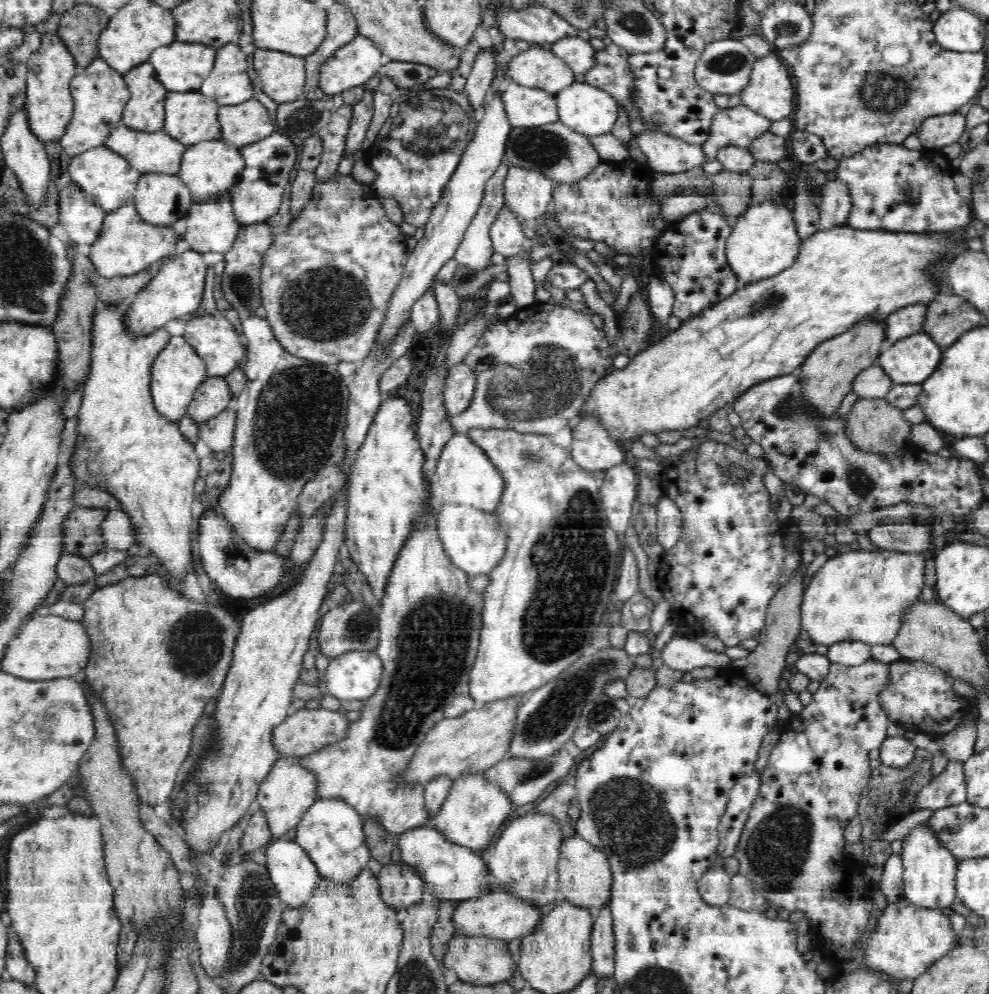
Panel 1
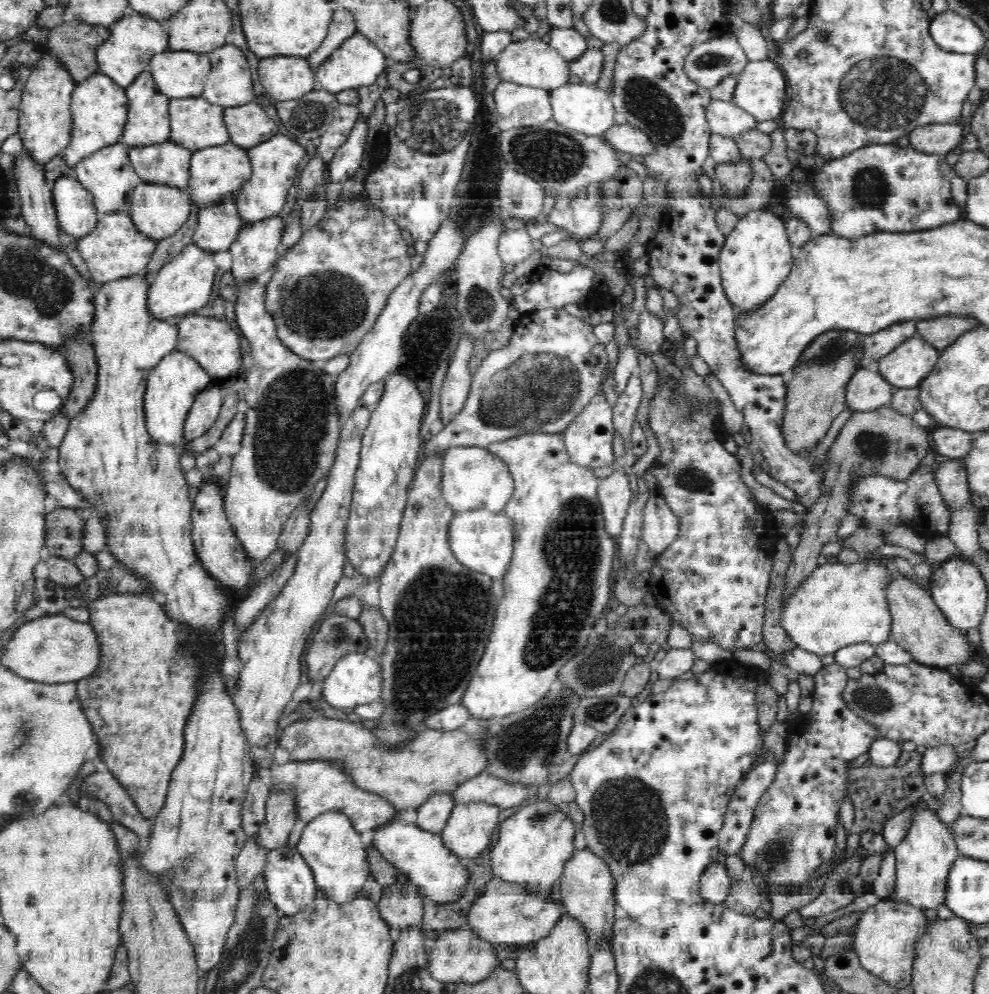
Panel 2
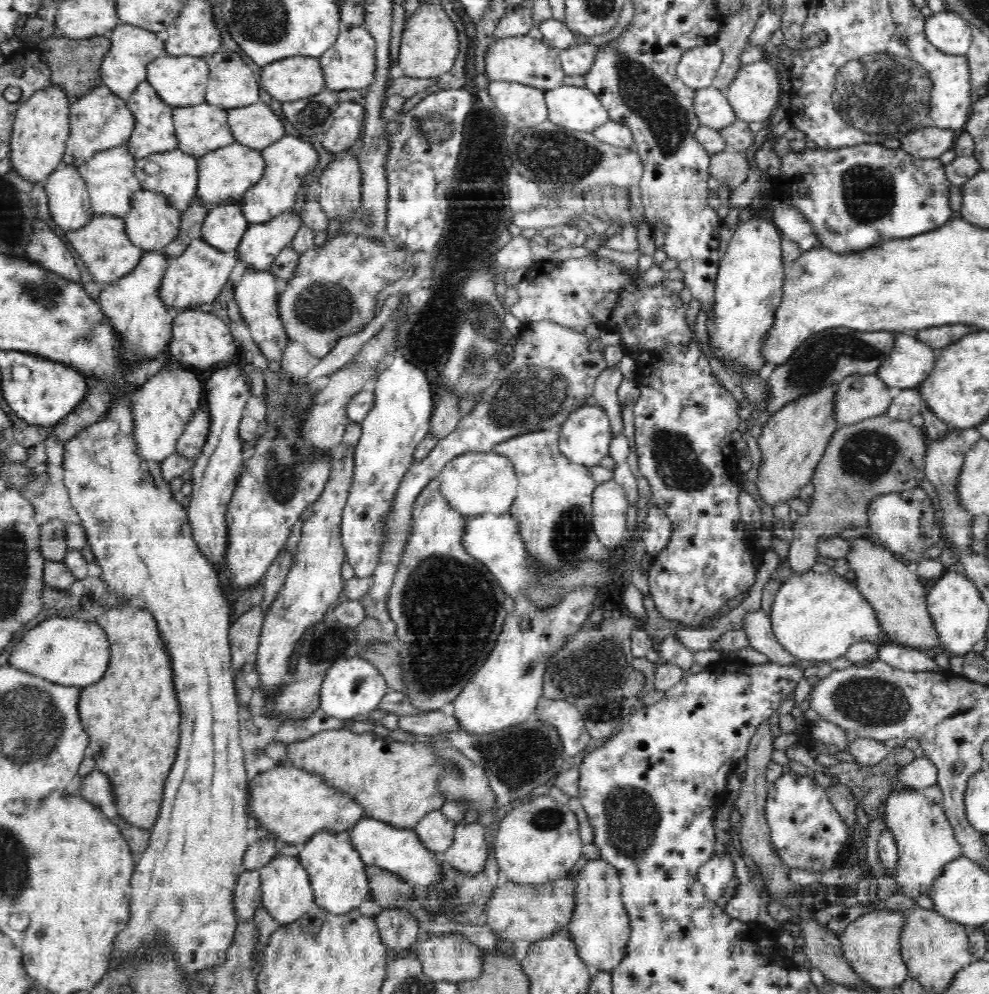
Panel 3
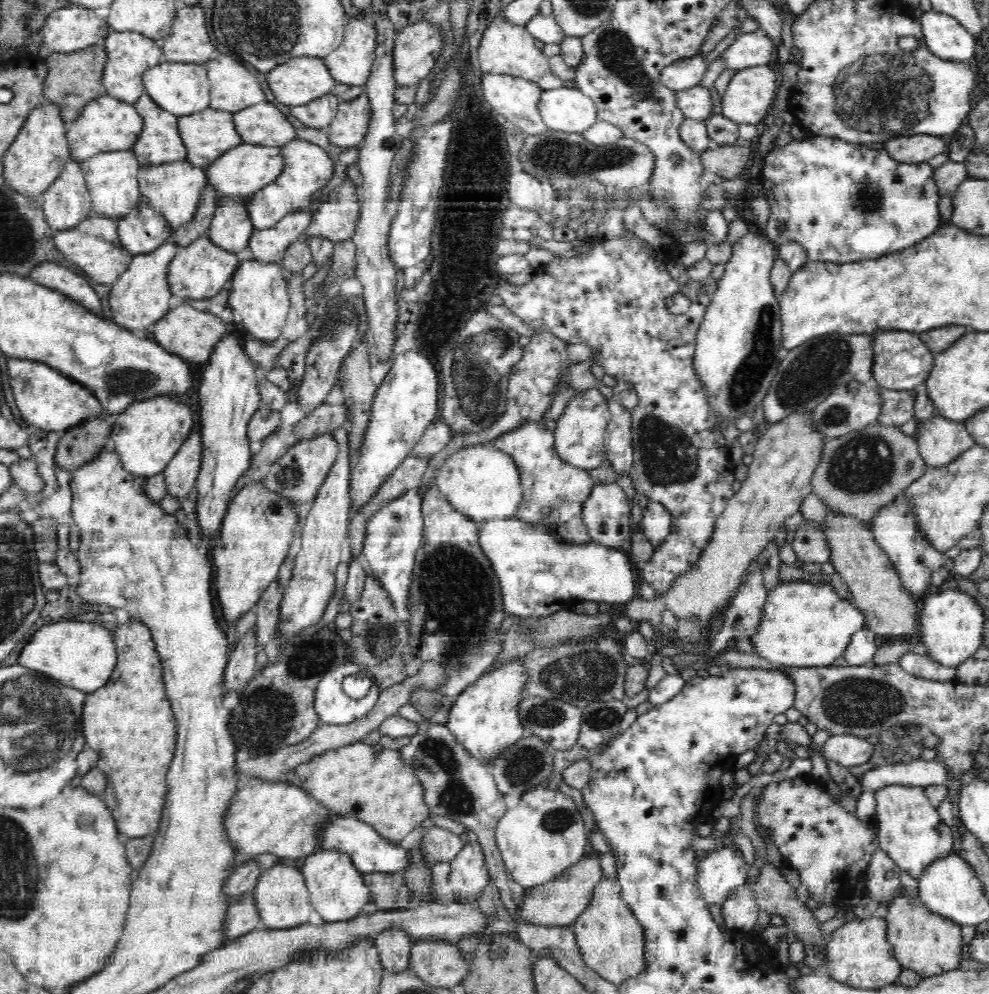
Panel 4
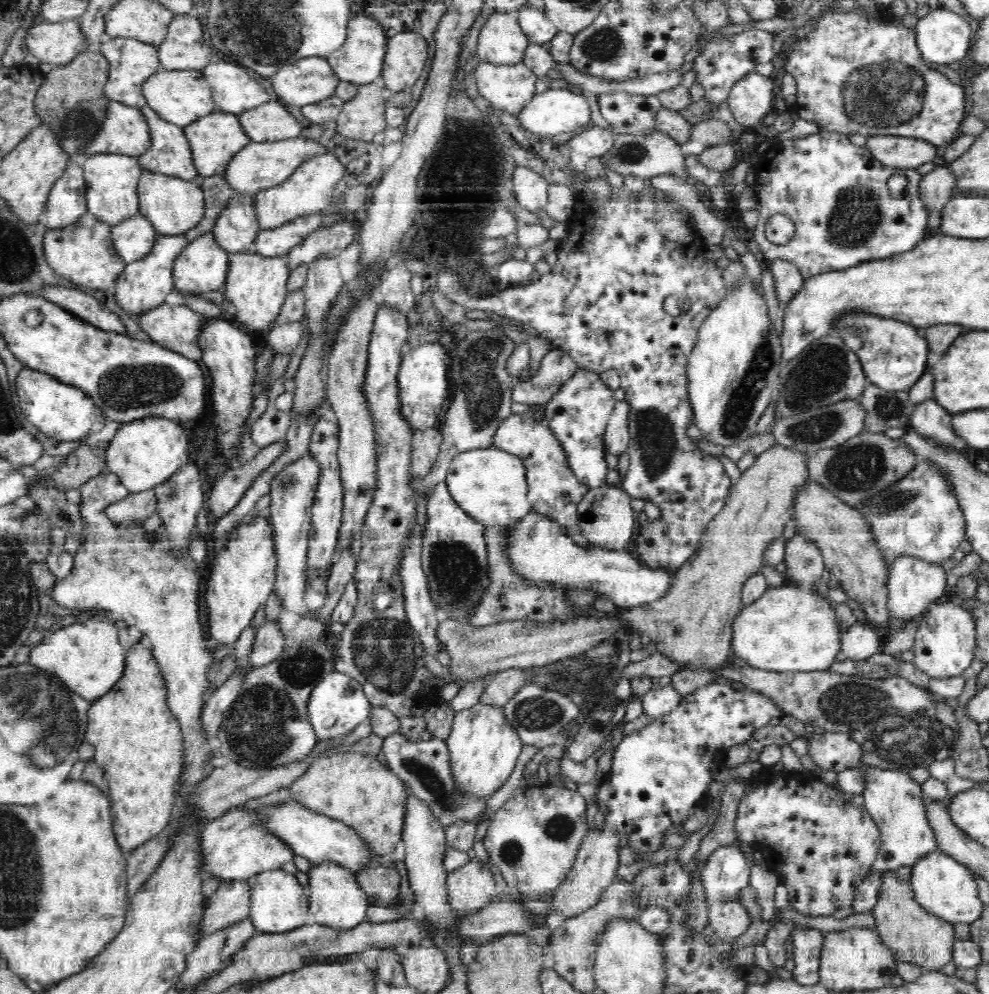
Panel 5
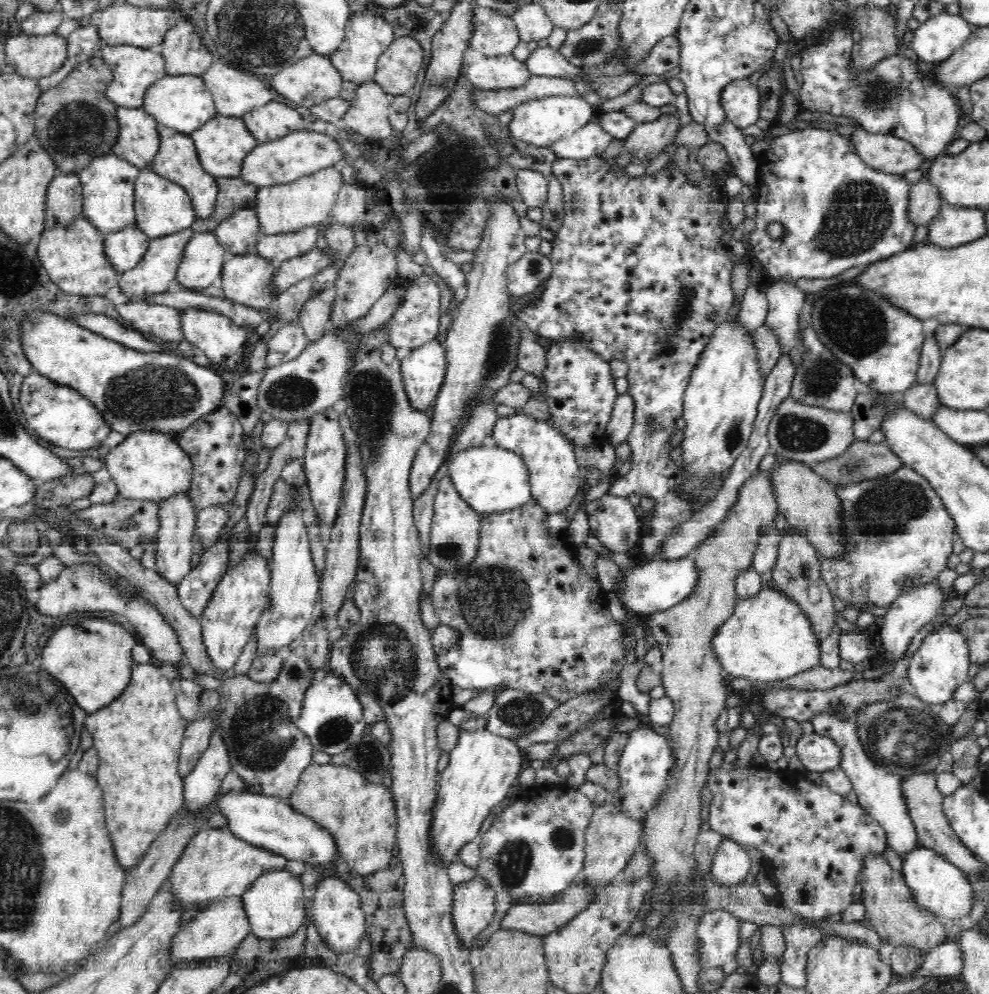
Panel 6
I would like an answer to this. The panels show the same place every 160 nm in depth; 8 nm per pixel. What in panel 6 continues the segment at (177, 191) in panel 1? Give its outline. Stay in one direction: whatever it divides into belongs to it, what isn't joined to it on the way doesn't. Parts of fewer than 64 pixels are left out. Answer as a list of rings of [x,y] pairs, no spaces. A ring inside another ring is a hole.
[[[136,223],[111,231],[105,238],[106,257],[120,274],[132,270],[149,249],[150,239]]]

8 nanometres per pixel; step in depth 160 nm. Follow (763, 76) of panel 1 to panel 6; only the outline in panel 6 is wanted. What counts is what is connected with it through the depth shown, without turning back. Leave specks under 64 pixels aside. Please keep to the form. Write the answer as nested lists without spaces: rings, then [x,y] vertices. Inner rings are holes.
[[[748,77],[731,82],[721,98],[725,116],[739,129],[754,124],[760,118],[760,93],[758,86]]]

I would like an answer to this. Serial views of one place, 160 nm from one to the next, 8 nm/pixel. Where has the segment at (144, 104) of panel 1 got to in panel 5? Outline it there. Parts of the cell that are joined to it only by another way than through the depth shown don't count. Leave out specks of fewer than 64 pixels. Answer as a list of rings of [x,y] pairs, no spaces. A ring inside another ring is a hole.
[[[147,104],[141,108],[150,129],[150,147],[138,156],[142,170],[154,174],[177,175],[184,179],[202,179],[192,162],[191,150],[184,129],[166,122]]]

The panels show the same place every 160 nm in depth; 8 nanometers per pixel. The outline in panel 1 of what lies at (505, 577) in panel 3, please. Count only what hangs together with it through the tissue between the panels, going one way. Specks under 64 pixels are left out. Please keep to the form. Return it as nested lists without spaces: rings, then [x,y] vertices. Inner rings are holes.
[[[441,503],[436,516],[439,540],[450,561],[468,575],[487,575],[502,560],[506,550],[506,533],[500,530],[498,517],[482,509],[458,503]]]

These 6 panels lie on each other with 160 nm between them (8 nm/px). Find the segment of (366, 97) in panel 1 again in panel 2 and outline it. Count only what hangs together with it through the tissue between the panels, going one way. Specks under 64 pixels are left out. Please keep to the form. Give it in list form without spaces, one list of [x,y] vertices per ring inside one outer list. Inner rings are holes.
[[[359,114],[348,140],[337,150],[330,162],[330,181],[343,184],[356,176],[364,160],[366,134],[368,134],[368,118],[364,119]]]

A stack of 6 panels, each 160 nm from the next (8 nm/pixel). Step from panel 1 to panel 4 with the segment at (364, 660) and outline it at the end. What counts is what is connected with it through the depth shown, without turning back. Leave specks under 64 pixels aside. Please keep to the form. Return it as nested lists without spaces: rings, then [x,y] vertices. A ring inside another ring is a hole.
[[[346,662],[323,675],[315,690],[314,706],[319,724],[345,725],[366,716],[379,699],[381,693],[377,683],[372,684],[368,693],[358,699],[348,697],[342,689],[342,681],[350,674],[362,670],[360,663]]]

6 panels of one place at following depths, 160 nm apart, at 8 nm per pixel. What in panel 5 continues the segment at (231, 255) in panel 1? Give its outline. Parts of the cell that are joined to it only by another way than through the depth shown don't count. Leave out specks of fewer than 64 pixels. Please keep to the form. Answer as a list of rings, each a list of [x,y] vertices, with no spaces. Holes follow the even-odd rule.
[[[312,212],[312,214],[299,215],[298,218],[291,219],[278,228],[259,231],[254,241],[256,253],[268,258],[289,254],[308,234],[318,230],[323,220],[319,213]]]

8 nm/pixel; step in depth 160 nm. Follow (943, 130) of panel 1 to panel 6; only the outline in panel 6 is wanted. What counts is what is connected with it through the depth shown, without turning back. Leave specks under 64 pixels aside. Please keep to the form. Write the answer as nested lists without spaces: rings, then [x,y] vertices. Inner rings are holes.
[[[860,127],[848,139],[855,145],[861,159],[871,167],[890,174],[925,168],[924,155],[906,139],[884,133],[870,134]]]

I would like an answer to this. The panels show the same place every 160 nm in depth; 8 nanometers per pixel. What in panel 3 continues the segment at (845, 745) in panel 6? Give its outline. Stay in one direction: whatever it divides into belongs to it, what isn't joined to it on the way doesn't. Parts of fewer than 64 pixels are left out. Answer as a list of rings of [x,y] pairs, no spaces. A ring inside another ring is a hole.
[[[920,790],[892,792],[886,802],[886,829],[892,831],[898,847],[898,866],[895,880],[899,892],[910,897],[931,896],[933,886],[945,870],[945,866],[963,856],[964,848],[955,838],[952,826],[940,803],[932,803]]]

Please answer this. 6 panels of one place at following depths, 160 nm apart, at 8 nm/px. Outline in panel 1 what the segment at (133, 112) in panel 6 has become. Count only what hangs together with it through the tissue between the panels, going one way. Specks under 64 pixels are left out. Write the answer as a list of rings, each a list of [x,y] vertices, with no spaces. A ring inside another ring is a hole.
[[[96,55],[83,70],[77,70],[71,79],[70,91],[73,96],[73,115],[59,145],[68,156],[74,157],[103,145],[110,128],[121,123],[124,107],[131,95],[123,75],[114,70],[101,55]]]

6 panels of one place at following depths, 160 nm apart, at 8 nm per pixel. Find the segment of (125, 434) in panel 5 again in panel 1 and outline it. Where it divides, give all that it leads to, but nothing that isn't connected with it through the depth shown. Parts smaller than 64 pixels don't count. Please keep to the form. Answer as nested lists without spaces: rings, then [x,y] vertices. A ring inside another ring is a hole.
[[[172,336],[167,340],[167,346],[158,354],[151,371],[151,394],[156,409],[165,415],[166,419],[178,424],[182,416],[187,413],[196,389],[207,377],[204,360],[198,356],[187,339],[182,336]]]

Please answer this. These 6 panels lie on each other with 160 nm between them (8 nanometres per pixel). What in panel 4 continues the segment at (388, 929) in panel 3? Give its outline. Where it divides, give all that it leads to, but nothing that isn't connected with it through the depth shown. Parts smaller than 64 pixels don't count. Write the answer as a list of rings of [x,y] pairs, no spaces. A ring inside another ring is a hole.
[[[395,928],[375,935],[375,946],[383,970],[388,973],[407,970],[413,944],[414,940],[409,937],[409,934]]]

